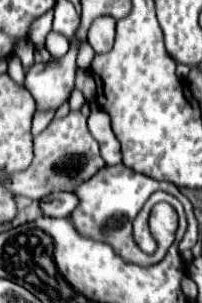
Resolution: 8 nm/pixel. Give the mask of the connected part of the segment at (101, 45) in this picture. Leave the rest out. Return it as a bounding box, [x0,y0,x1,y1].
[87,17,115,53]

